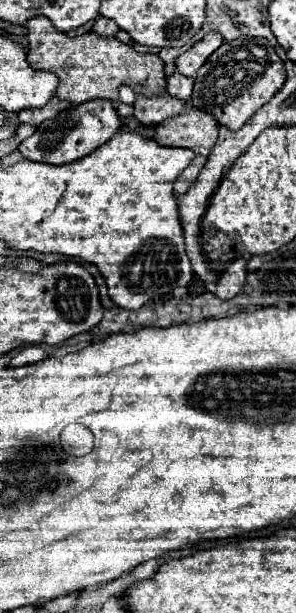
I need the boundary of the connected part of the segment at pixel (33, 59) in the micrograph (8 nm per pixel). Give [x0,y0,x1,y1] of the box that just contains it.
[26,17,166,105]

